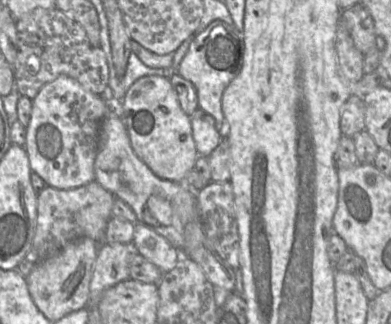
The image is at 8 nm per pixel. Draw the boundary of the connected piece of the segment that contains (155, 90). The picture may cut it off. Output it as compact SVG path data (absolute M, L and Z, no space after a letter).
M147 75L137 79L123 100L123 120L136 156L159 178L181 182L194 169L199 156L192 135L190 116L182 110L166 77Z

